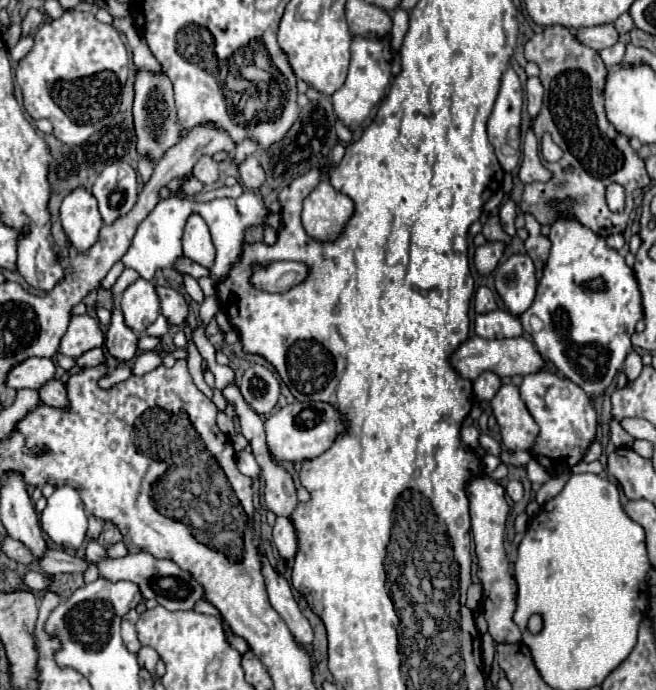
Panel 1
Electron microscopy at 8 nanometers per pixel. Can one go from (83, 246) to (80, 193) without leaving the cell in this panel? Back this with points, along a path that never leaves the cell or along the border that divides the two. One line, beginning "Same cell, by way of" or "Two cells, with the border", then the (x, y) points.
Same cell, by way of (82, 245)

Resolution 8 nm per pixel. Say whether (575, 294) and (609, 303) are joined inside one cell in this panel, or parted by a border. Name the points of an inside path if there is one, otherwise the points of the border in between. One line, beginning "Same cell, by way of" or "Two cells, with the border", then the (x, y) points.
Same cell, by way of (594, 309)

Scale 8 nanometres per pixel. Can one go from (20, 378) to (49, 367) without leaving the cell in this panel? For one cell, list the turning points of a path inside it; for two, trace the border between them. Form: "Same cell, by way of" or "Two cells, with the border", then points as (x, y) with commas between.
Same cell, by way of (34, 370)

